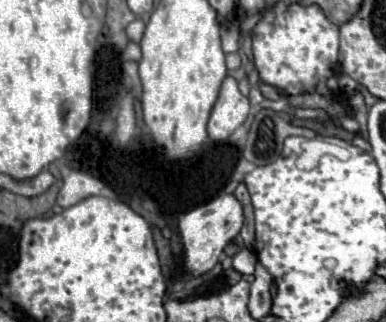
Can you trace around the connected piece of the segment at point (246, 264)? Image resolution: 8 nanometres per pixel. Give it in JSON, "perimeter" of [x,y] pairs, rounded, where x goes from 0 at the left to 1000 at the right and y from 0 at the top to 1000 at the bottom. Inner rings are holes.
{"perimeter":[[[627,770],[627,776],[606,795],[606,832],[611,832],[617,845],[627,845],[632,857],[653,851],[658,832],[663,832],[663,789],[658,789],[653,776],[642,776],[642,770]]]}

